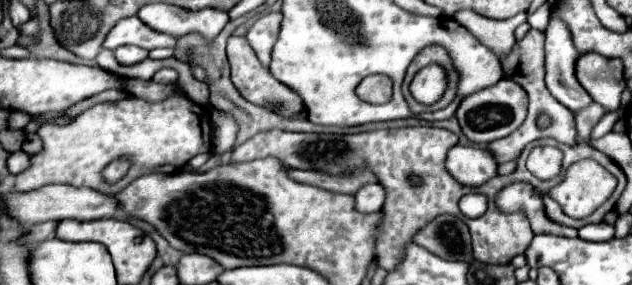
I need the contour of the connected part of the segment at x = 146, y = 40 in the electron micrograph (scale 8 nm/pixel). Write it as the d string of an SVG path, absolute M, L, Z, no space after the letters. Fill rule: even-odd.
M130 16L126 20L120 20L110 30L110 34L106 36L102 46L110 48L110 50L116 50L118 46L124 46L124 44L140 46L140 48L146 48L146 50L152 50L152 48L176 48L178 38L162 34L162 32L154 32L138 16Z

